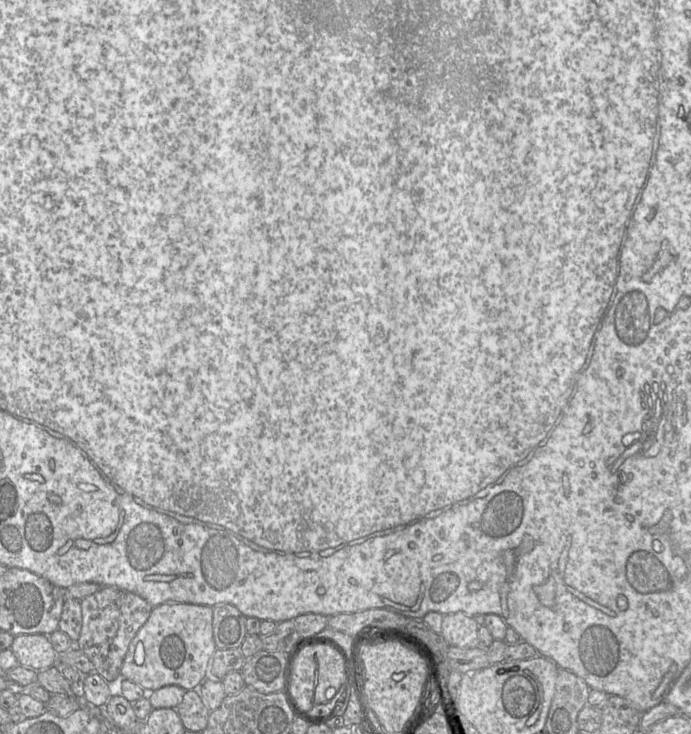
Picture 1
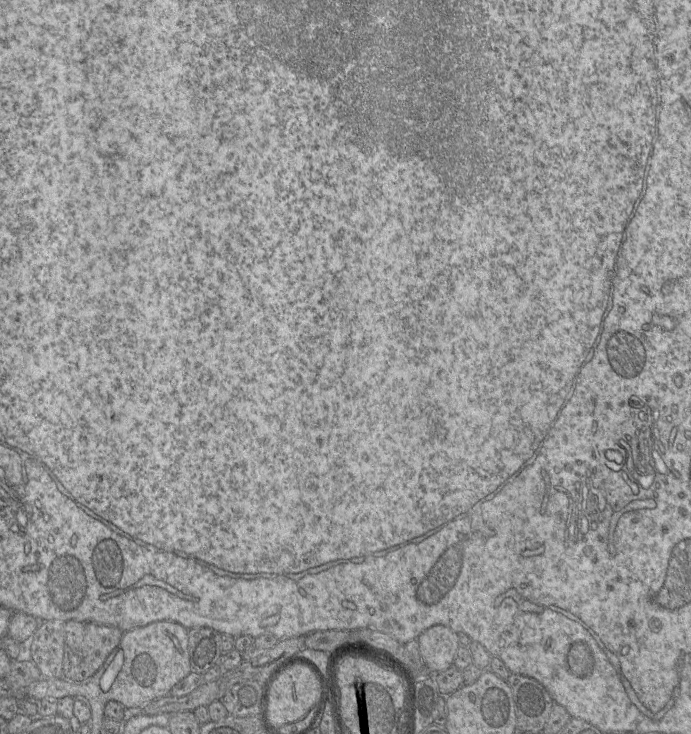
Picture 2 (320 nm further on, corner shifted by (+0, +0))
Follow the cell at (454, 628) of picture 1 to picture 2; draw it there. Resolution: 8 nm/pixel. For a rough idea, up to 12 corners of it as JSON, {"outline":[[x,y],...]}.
{"outline":[[438,624],[417,640],[430,674],[453,665],[457,632]]}

